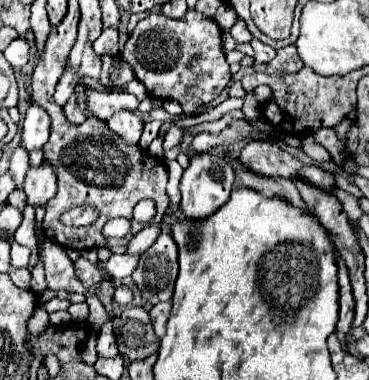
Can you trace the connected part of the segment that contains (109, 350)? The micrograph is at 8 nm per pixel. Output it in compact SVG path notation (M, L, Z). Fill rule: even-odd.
M114 320L106 322L102 328L100 328L100 334L98 334L98 356L118 356L118 342L116 342L116 334L114 334Z

